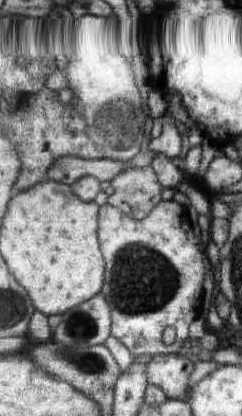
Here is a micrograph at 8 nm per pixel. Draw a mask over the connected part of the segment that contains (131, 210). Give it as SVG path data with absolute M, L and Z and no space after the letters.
M153 164L127 169L110 183L115 192L109 197L109 202L139 220L147 218L164 201L166 186Z

